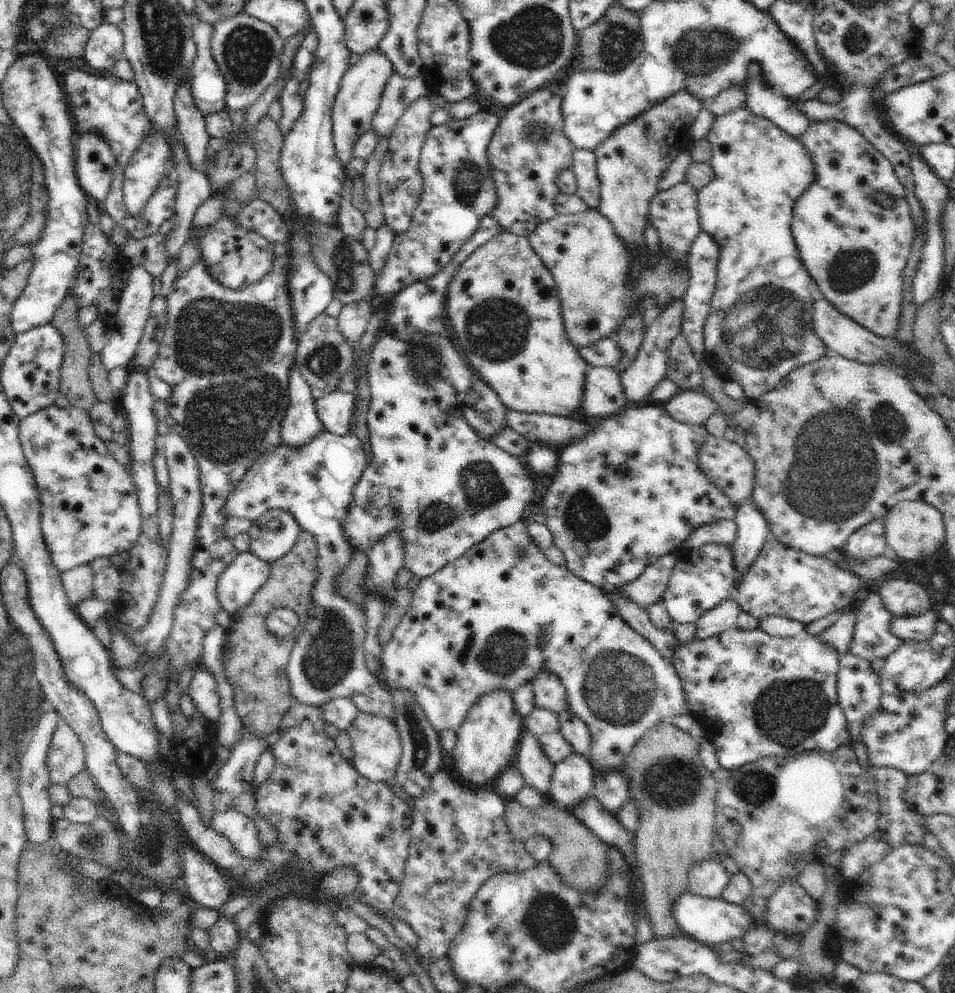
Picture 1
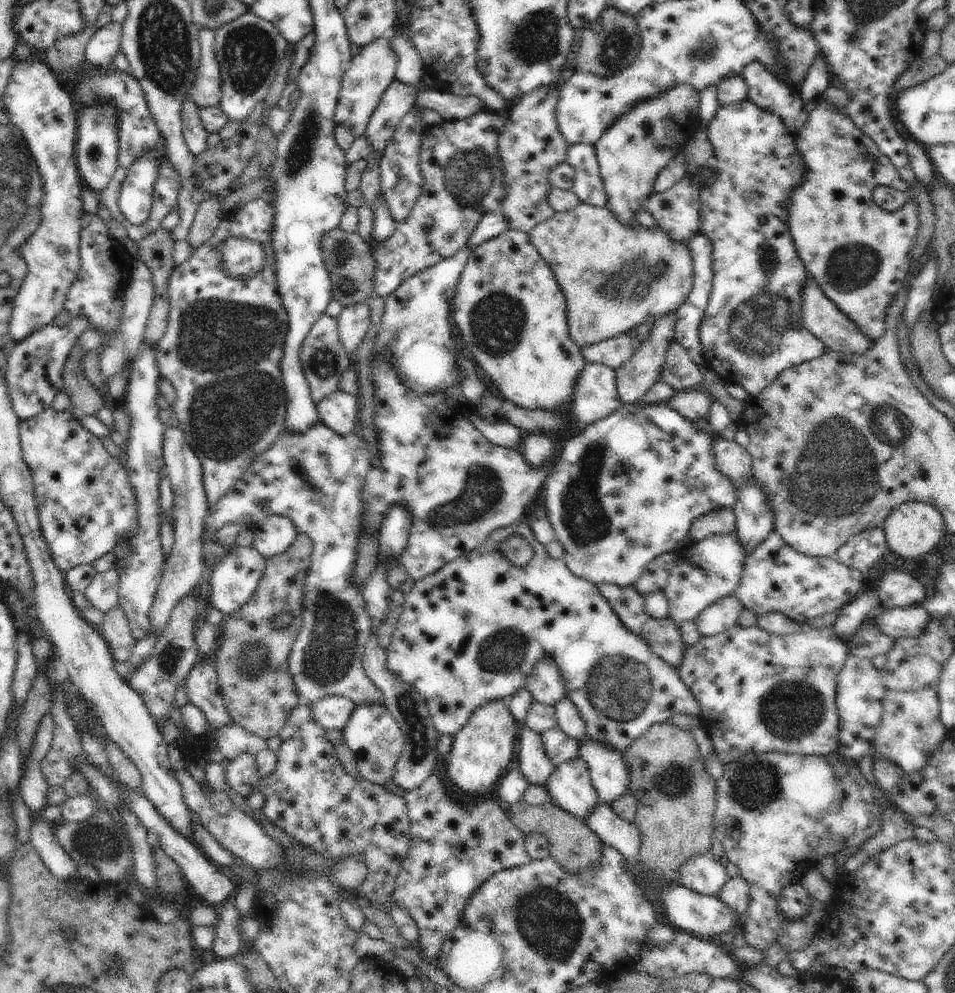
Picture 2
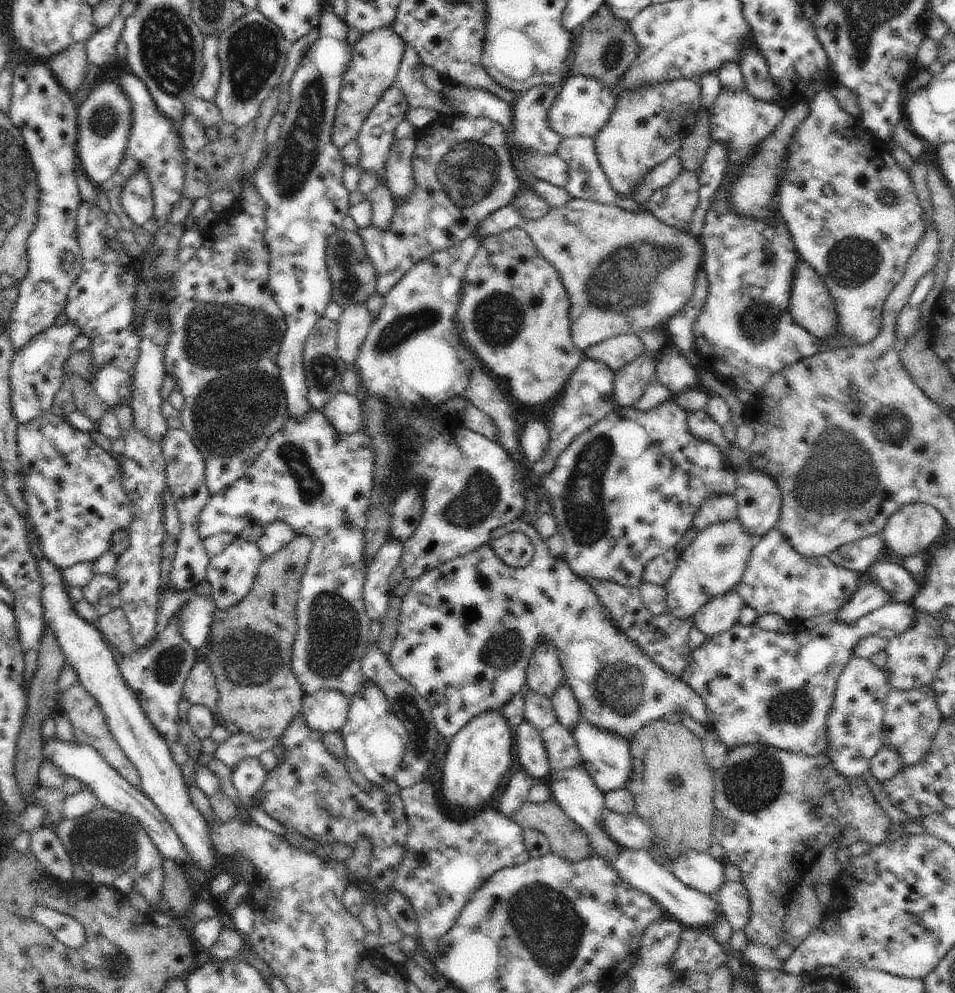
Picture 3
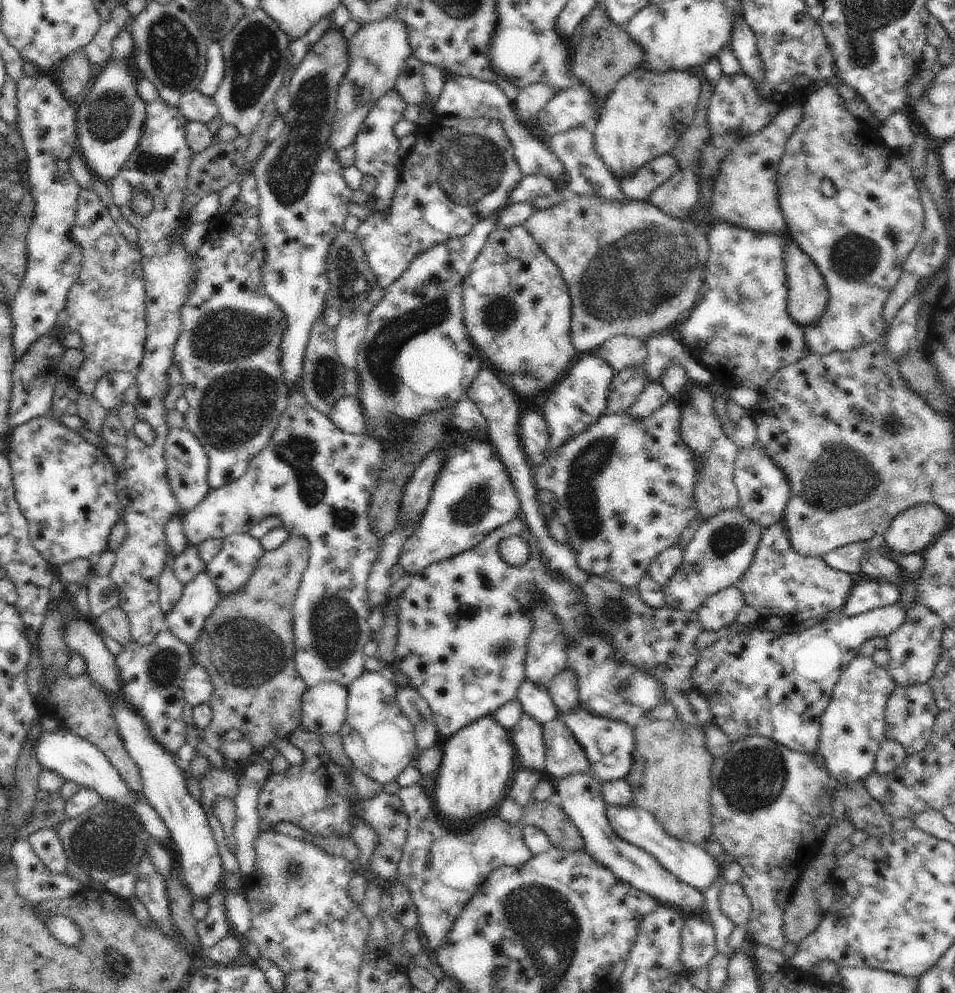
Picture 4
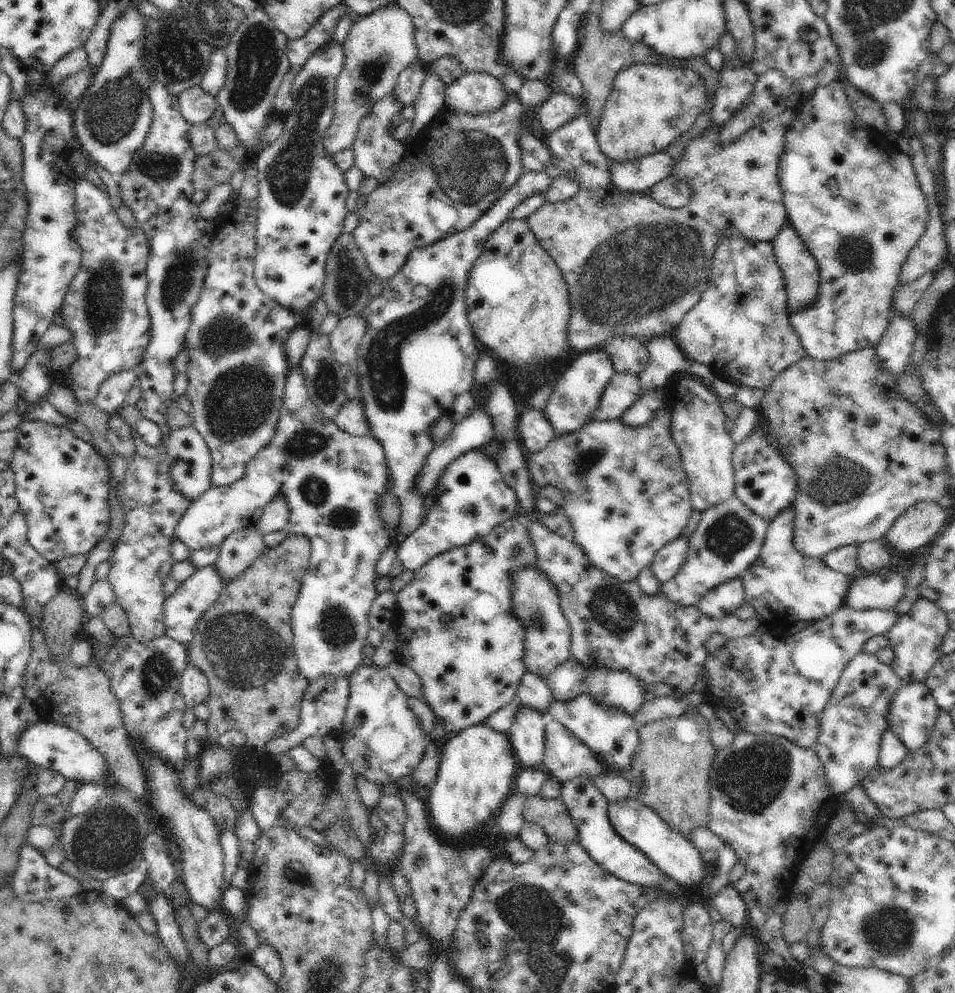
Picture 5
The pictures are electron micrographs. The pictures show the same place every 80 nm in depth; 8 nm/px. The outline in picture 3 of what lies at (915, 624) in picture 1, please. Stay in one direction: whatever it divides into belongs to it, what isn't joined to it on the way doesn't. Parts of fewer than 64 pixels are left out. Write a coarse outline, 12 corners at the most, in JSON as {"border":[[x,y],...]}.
{"border":[[888,602],[853,625],[736,623],[681,679],[728,751],[829,751],[835,686],[868,635],[917,622]]}

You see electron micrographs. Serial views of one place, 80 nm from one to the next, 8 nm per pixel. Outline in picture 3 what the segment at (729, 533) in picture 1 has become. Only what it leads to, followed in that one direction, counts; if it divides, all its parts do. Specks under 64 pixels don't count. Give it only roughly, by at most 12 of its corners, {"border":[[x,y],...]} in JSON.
{"border":[[734,495],[707,499],[693,518],[697,534],[737,518]]}

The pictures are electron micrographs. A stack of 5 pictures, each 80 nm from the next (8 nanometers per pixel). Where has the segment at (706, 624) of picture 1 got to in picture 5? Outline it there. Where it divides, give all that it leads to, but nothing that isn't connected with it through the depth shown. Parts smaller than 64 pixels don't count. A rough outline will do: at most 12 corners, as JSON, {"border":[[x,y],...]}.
{"border":[[741,577],[704,595],[697,607],[713,619],[744,605]]}

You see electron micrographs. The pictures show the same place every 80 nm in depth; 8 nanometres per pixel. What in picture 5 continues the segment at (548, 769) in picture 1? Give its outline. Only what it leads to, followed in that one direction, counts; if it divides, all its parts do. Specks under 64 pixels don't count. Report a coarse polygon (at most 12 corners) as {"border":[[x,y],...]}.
{"border":[[519,707],[507,735],[519,769],[542,768],[549,717]]}

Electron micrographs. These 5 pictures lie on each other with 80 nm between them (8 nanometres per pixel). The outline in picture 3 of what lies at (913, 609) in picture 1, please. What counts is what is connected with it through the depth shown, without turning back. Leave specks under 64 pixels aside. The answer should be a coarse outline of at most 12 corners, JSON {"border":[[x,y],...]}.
{"border":[[880,558],[868,572],[892,603],[910,604],[920,592],[913,574]]}

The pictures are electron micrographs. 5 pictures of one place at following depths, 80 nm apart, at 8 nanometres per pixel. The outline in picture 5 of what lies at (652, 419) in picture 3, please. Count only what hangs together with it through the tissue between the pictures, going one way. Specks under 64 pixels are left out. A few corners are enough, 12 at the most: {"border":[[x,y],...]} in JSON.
{"border":[[671,410],[526,454],[588,562],[635,581],[694,509]]}

